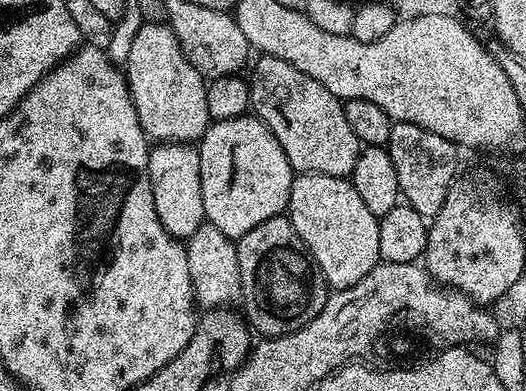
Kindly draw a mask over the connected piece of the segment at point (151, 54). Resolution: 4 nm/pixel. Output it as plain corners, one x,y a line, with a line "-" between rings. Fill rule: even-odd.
166,22
143,23
132,43
132,48
129,49
124,73
132,96
132,104
136,108
140,128
146,133
147,139
158,144
163,142
194,144
210,127
212,119
208,112
208,100
206,99
207,79
185,58
180,41
177,40
172,28

